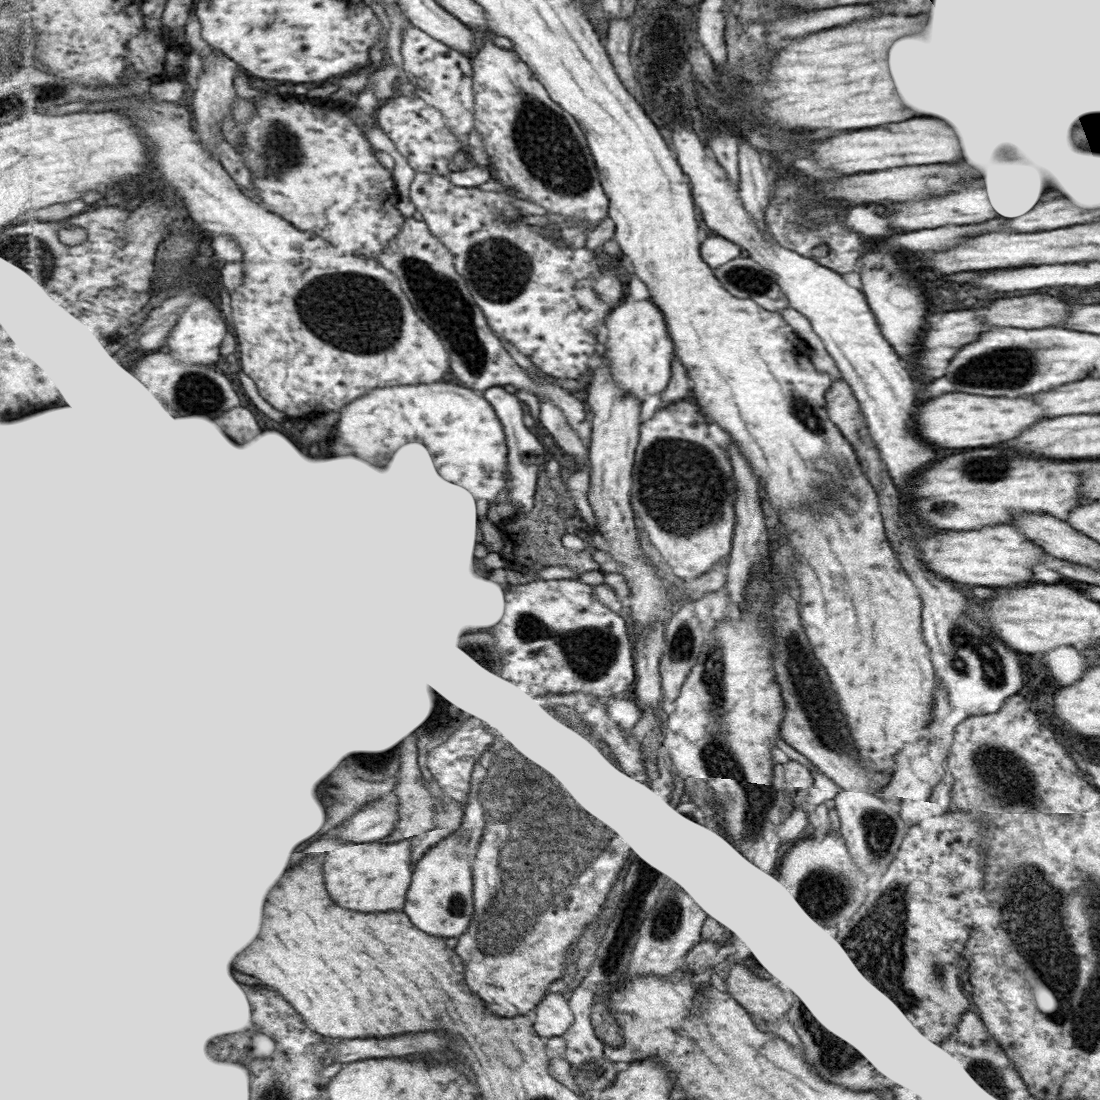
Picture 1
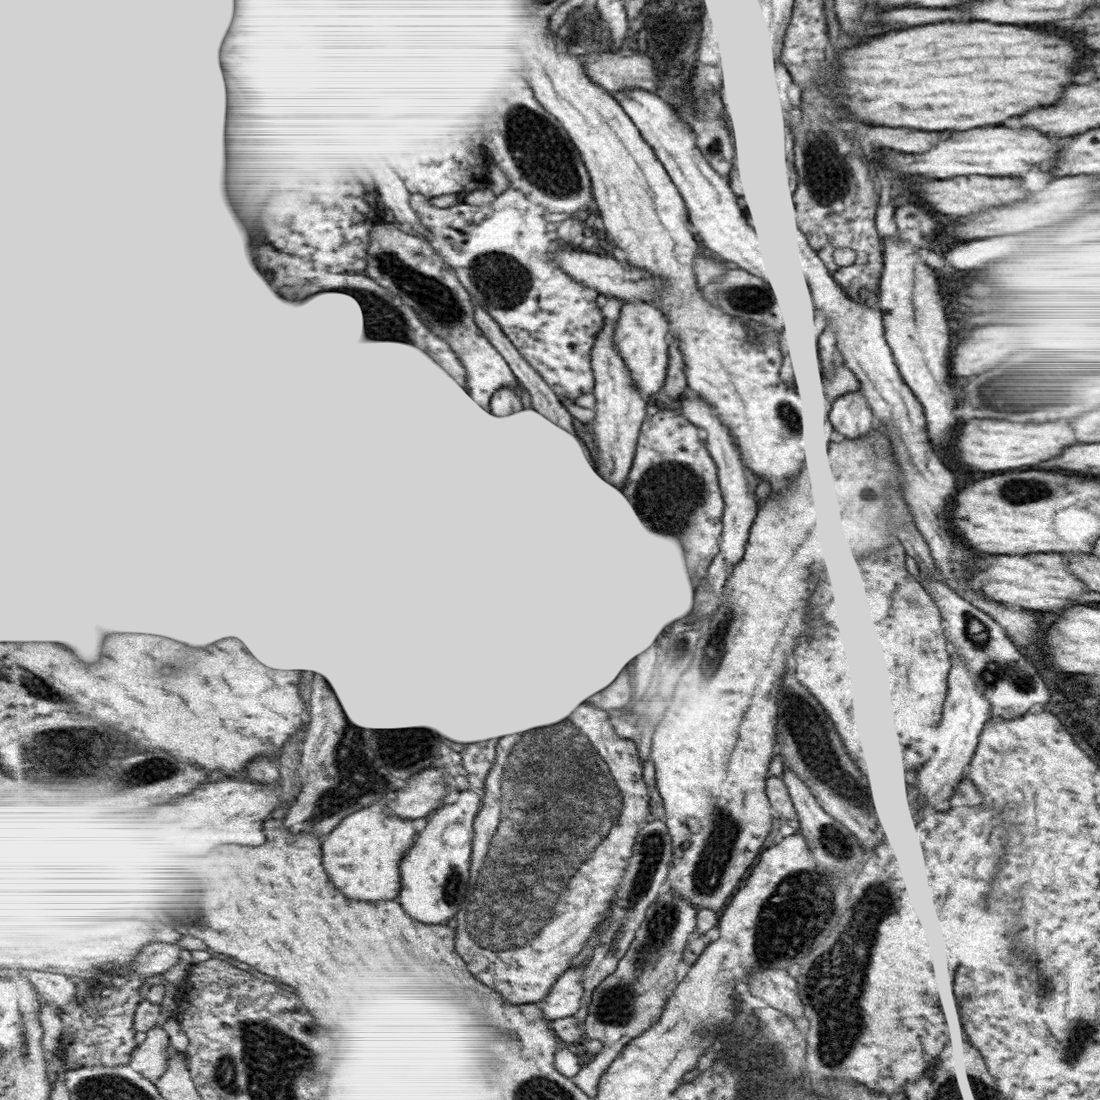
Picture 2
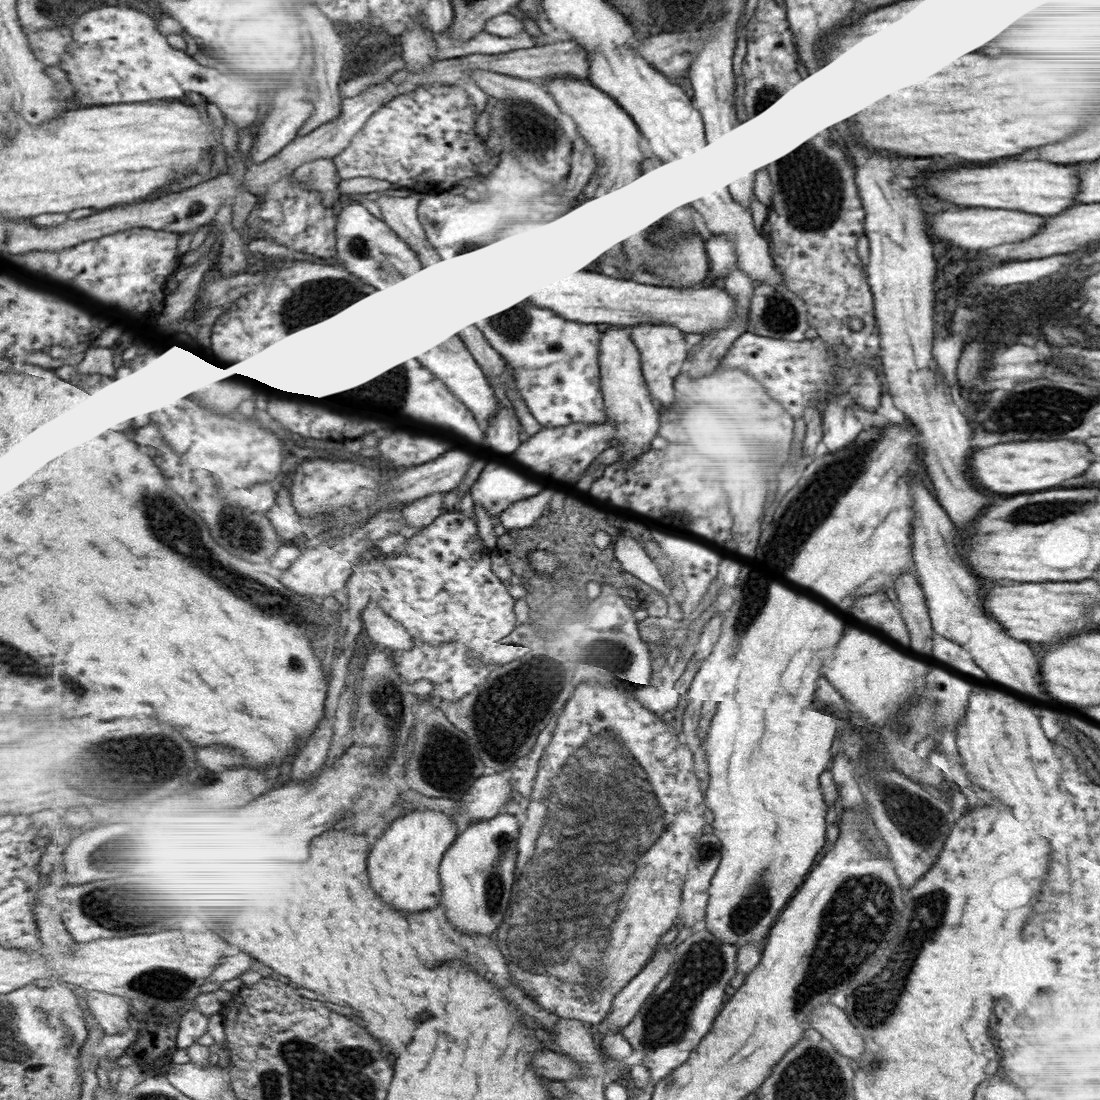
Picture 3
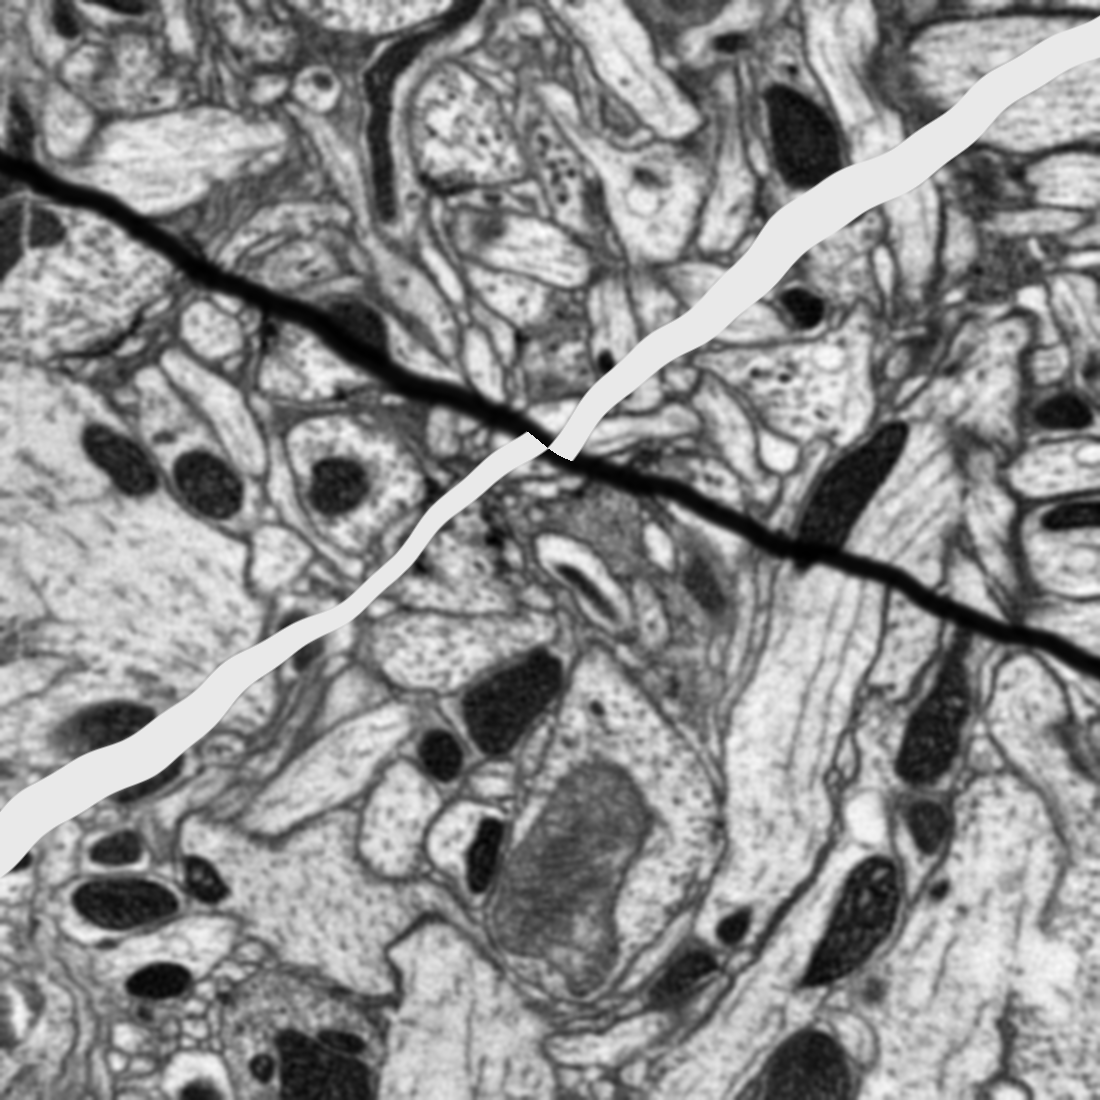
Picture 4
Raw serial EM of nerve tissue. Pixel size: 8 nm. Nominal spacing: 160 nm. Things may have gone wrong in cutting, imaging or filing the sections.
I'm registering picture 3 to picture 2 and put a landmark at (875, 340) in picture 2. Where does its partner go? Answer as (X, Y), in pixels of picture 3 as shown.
(860, 367)

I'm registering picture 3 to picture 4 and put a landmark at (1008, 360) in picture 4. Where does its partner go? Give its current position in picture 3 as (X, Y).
(1000, 363)

